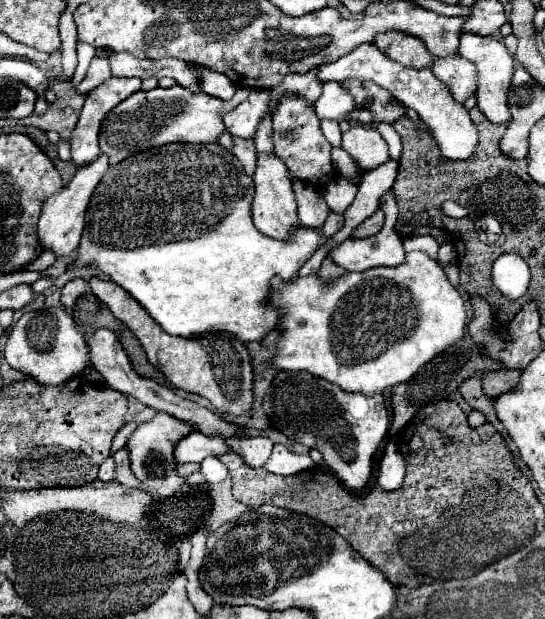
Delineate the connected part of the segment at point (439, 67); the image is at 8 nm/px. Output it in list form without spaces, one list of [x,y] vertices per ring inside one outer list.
[[[461,56],[437,58],[433,62],[431,70],[439,80],[443,80],[449,86],[455,102],[465,102],[469,96],[475,94],[479,74],[477,74],[473,62],[467,62]]]

